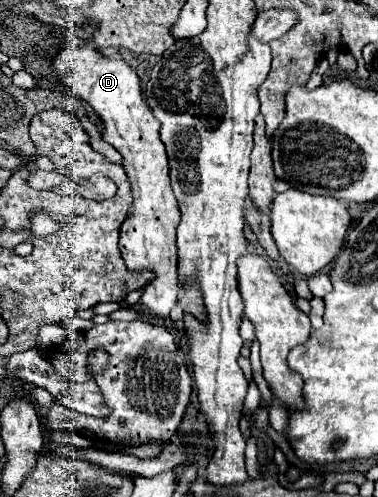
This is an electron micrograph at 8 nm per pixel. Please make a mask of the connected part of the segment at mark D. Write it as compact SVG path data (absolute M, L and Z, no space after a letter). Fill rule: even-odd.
M66 43L52 59L52 71L96 111L104 125L102 139L122 155L122 167L128 175L134 201L120 229L120 251L128 269L150 269L156 273L156 279L144 287L142 303L158 317L168 317L178 299L176 227L180 223L180 211L170 189L164 143L158 137L160 121L154 119L152 109L142 99L136 71L122 59L102 55L92 43Z

